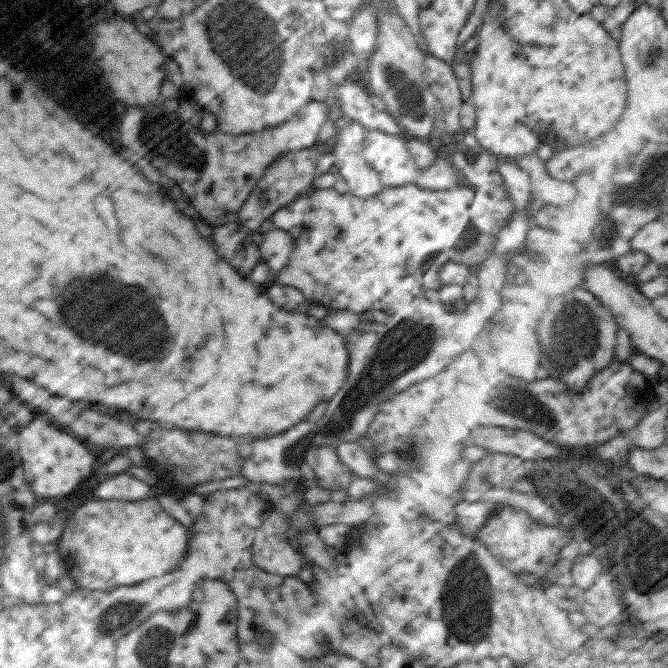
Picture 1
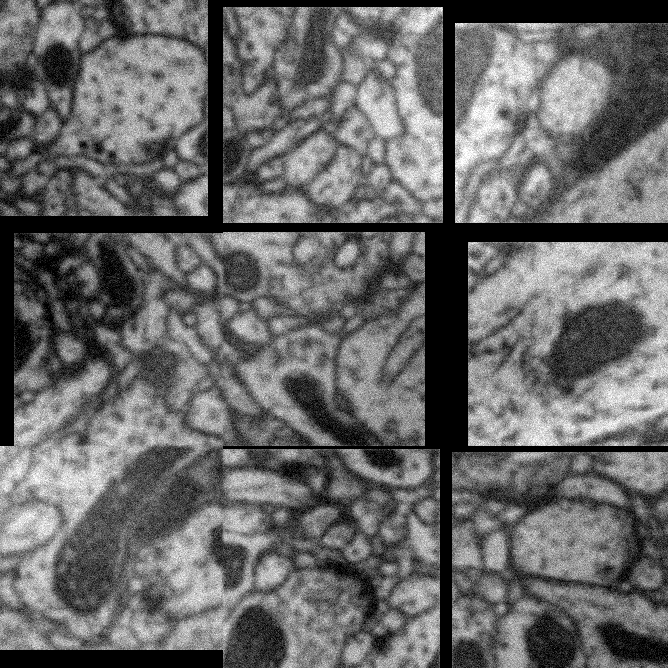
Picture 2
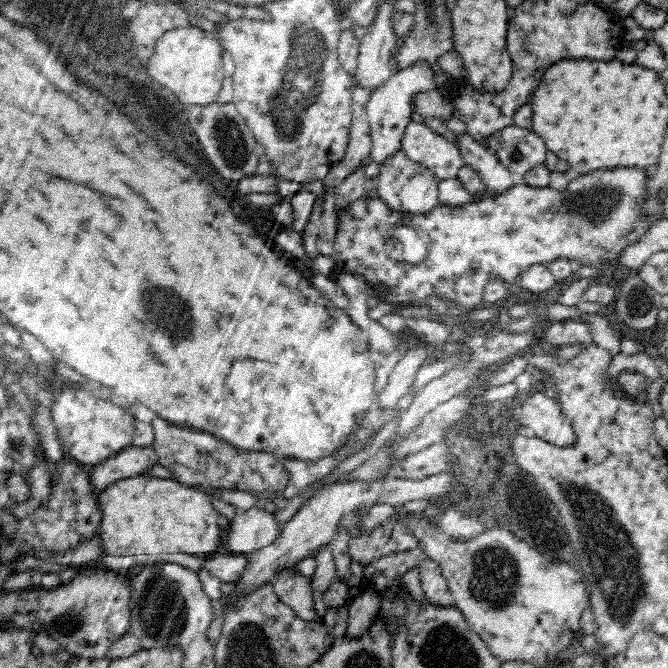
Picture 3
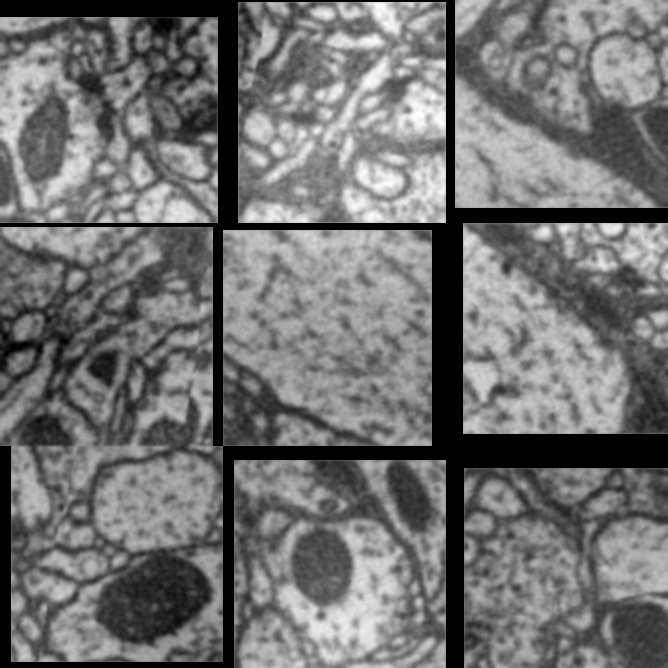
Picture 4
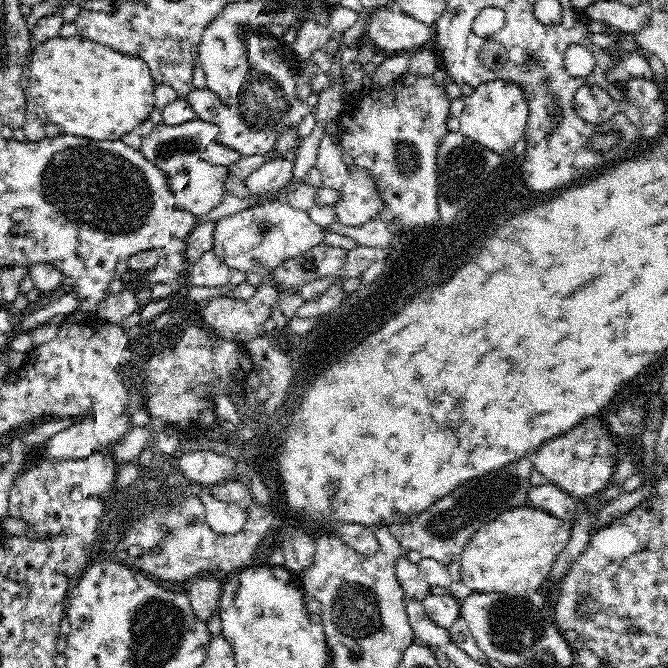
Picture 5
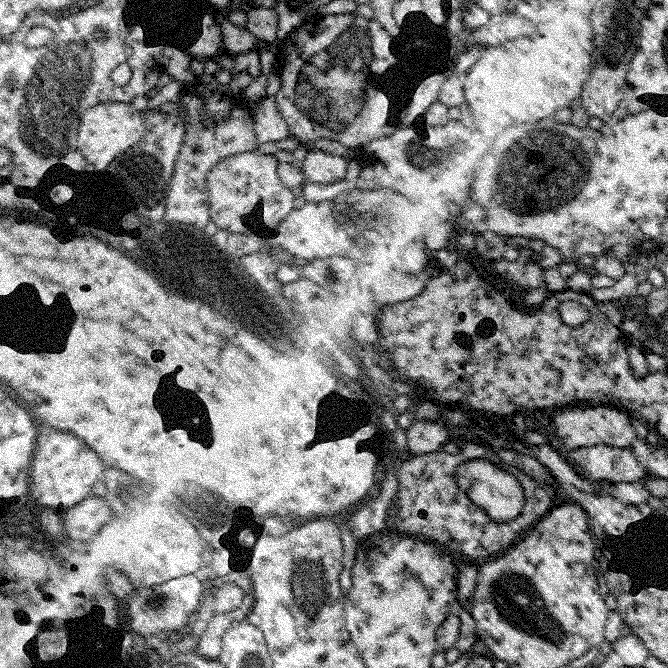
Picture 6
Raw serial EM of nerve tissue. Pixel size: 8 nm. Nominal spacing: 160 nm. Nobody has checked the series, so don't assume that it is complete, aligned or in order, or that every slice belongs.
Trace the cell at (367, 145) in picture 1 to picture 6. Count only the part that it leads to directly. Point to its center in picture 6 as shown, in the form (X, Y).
(318, 166)

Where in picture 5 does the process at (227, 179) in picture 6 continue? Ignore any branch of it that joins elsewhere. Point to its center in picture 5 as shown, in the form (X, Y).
(358, 202)

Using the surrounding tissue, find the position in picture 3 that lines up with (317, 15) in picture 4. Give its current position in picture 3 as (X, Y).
(527, 279)

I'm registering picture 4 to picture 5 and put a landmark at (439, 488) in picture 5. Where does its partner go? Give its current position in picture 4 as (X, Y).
(17, 246)

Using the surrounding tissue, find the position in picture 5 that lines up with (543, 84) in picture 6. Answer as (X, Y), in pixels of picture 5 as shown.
(75, 106)

